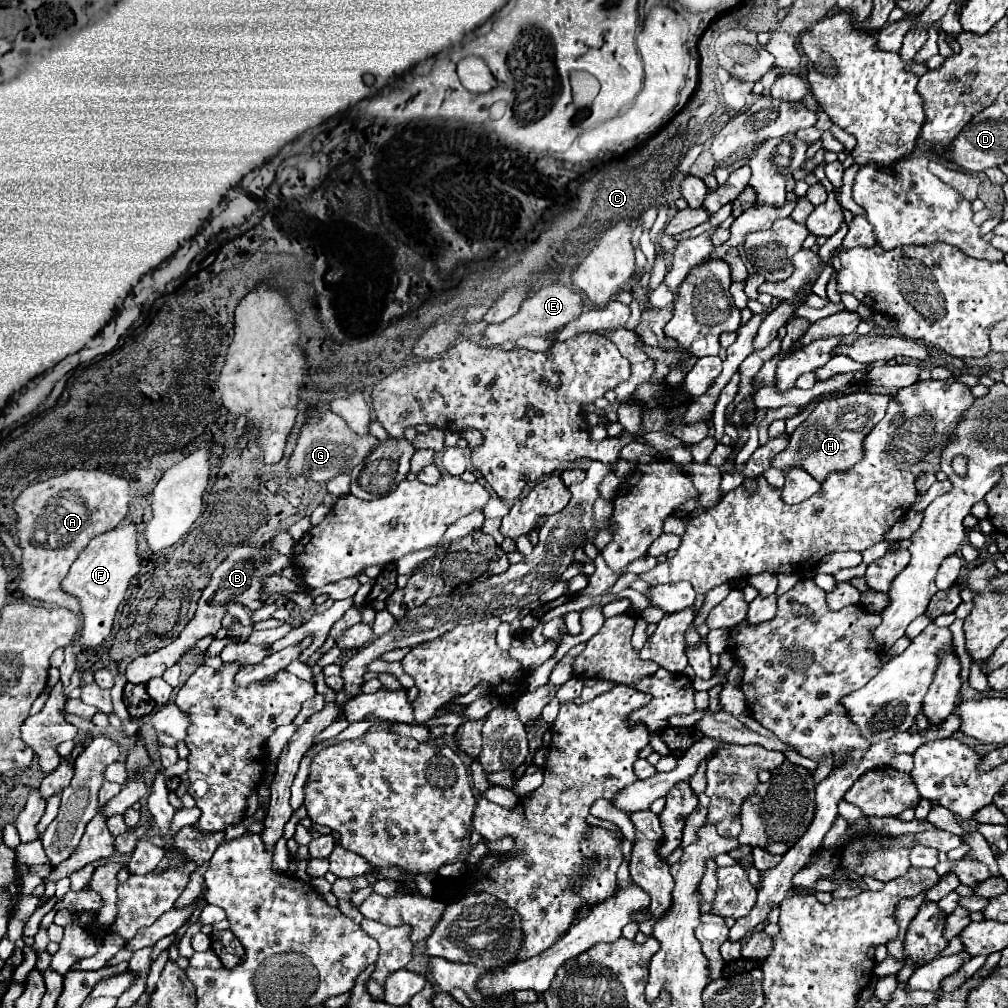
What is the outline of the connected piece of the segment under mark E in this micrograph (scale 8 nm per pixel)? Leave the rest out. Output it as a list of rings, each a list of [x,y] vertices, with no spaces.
[[[548,284],[548,286],[542,286],[540,290],[536,290],[534,296],[526,298],[524,304],[520,306],[520,310],[512,318],[504,320],[502,324],[488,326],[484,336],[490,340],[492,346],[510,350],[510,348],[514,348],[516,340],[522,336],[554,336],[554,334],[558,334],[558,330],[564,328],[568,322],[576,320],[580,316],[580,312],[582,312],[580,294],[576,294],[570,288],[560,286],[560,284]]]

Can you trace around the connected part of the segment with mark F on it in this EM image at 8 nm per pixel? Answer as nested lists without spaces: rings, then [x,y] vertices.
[[[130,522],[110,532],[104,532],[102,536],[96,536],[86,546],[86,550],[74,560],[68,576],[62,580],[62,588],[66,594],[74,596],[80,602],[80,614],[84,622],[80,630],[82,650],[96,648],[108,638],[118,604],[124,600],[130,580],[132,576],[138,574],[138,570],[140,570],[140,556],[136,544],[136,526]]]

